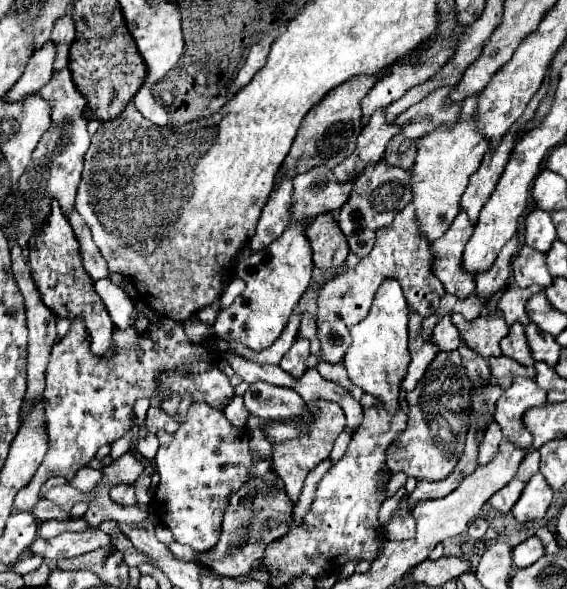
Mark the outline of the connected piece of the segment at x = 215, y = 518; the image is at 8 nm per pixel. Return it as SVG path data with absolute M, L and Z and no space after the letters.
M194 402L180 428L172 434L158 432L158 440L160 448L154 462L160 484L154 492L154 516L172 530L176 542L188 544L196 552L206 552L218 542L230 494L236 494L252 478L260 478L268 488L274 488L270 458L254 460L248 446L248 432L236 428L224 412L204 402Z

